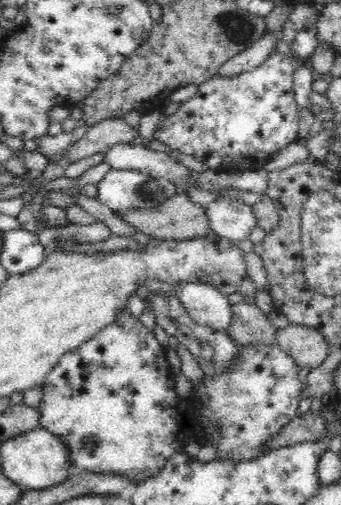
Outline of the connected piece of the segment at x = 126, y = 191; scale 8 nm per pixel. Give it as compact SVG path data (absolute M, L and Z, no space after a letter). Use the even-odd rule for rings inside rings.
M111 169L96 184L96 199L113 213L151 209L177 194L177 185L141 171Z

